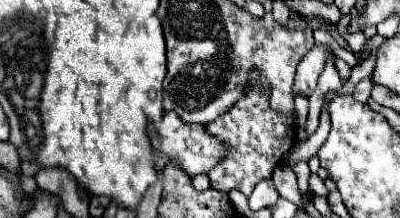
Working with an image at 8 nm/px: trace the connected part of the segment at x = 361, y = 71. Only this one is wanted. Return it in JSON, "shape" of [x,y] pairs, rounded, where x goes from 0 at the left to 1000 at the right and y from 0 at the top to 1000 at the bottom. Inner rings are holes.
{"shape":[[[928,234],[928,261],[923,261],[918,280],[908,280],[903,298],[888,298],[888,307],[883,307],[883,335],[878,335],[873,372],[858,381],[858,408],[853,408],[858,436],[863,436],[863,427],[878,427],[883,399],[888,399],[908,353],[928,353],[928,335],[933,335],[933,317],[938,317],[938,261],[943,261],[943,234]]]}

